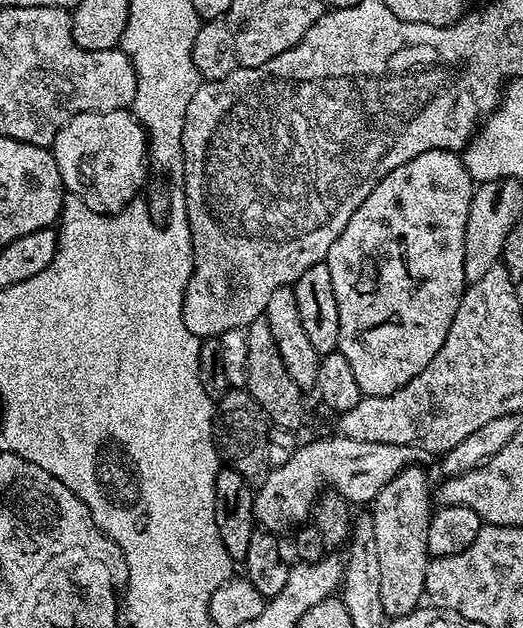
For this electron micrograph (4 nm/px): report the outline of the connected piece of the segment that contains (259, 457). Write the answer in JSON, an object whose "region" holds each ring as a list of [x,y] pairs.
{"region":[[[230,388],[216,402],[216,441],[219,459],[229,469],[240,472],[244,480],[255,488],[268,480],[271,467],[268,464],[268,432],[272,423],[266,413],[256,404],[254,397],[245,388]]]}

